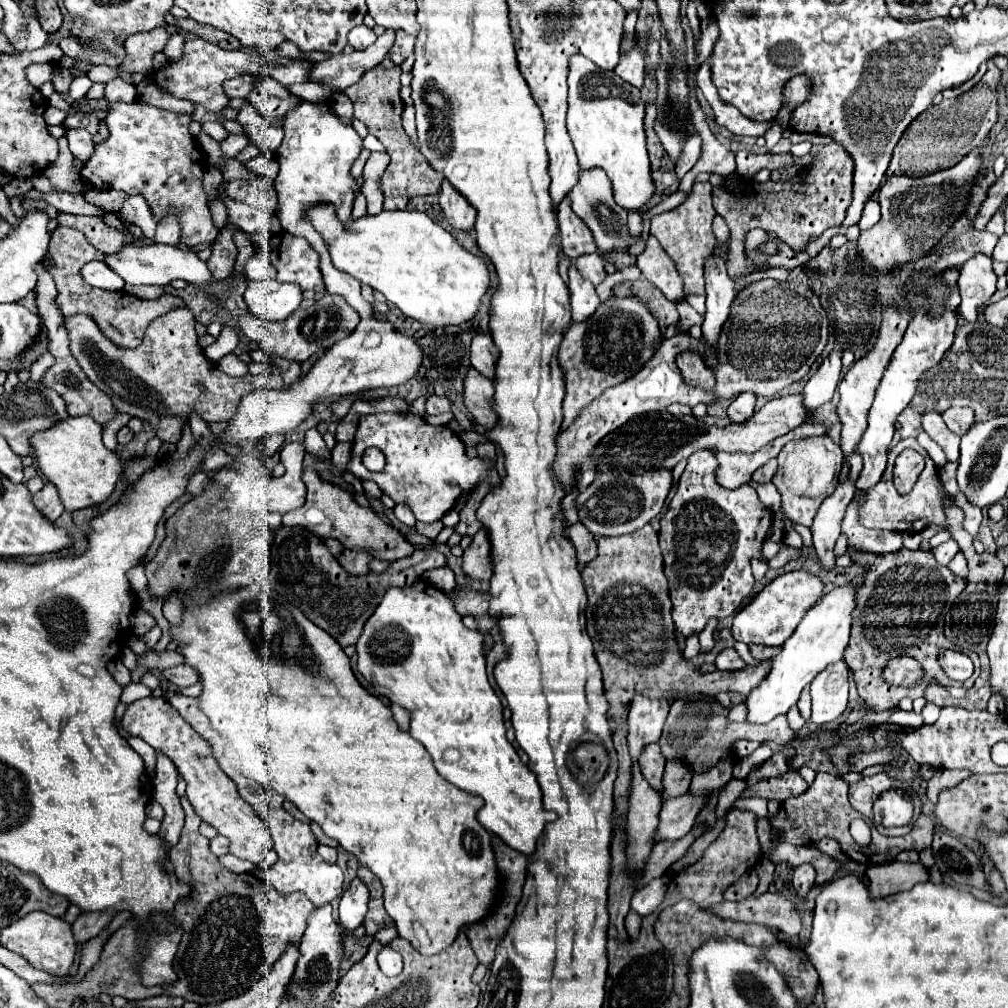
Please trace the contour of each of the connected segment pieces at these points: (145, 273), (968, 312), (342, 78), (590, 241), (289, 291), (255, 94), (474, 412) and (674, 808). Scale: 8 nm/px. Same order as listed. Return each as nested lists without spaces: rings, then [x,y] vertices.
[[[107,213],[103,219],[110,227],[114,227],[126,233],[126,243],[124,243],[124,247],[122,247],[118,253],[108,255],[108,257],[104,259],[104,263],[108,263],[128,285],[168,285],[168,283],[174,281],[174,279],[184,279],[186,283],[190,283],[190,285],[194,285],[198,291],[202,291],[212,303],[220,303],[220,297],[210,291],[210,287],[212,287],[212,283],[214,283],[214,275],[212,275],[212,271],[208,269],[208,263],[202,261],[196,253],[192,253],[192,251],[182,251],[182,249],[176,247],[176,245],[144,245],[142,249],[136,249],[136,247],[132,247],[132,239],[134,239],[132,233],[122,227],[115,213]]]
[[[982,253],[968,259],[960,267],[958,289],[962,295],[960,313],[968,321],[976,321],[978,305],[986,303],[996,291],[996,273],[992,271],[992,259]]]
[[[386,29],[376,39],[376,43],[370,45],[366,51],[354,51],[350,55],[338,53],[326,61],[314,63],[310,81],[326,83],[336,91],[344,91],[346,87],[354,85],[366,71],[370,71],[372,67],[382,63],[382,59],[390,53],[394,41],[396,41],[396,31]]]
[[[562,199],[558,205],[558,225],[560,225],[560,237],[562,237],[562,255],[568,259],[578,259],[586,253],[596,253],[594,237],[590,235],[586,223],[574,215],[570,201]]]
[[[278,281],[248,282],[244,293],[248,311],[264,321],[280,321],[292,315],[300,307],[302,291],[296,283]]]
[[[262,77],[260,81],[254,81],[254,89],[248,95],[248,101],[258,111],[262,111],[266,121],[272,121],[274,117],[284,121],[284,115],[292,107],[298,105],[296,97],[290,95],[288,89],[282,87],[282,83],[278,83],[276,79],[270,79],[270,77]]]
[[[470,367],[464,377],[464,405],[470,411],[472,419],[480,427],[492,427],[496,423],[496,415],[490,409],[490,399],[494,395],[494,385],[480,371]]]
[[[684,793],[678,799],[666,801],[660,811],[658,835],[654,835],[654,843],[674,841],[684,837],[692,829],[696,815],[704,809],[704,805],[706,805],[706,799],[694,799],[690,797],[690,793]]]

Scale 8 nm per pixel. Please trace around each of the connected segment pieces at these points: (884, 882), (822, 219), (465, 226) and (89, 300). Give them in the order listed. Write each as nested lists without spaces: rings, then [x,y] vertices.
[[[890,861],[874,865],[866,871],[866,875],[870,879],[870,893],[874,897],[886,897],[892,893],[908,891],[914,885],[930,879],[930,871],[920,861],[918,863]]]
[[[830,143],[826,145],[816,159],[810,163],[810,171],[804,179],[794,179],[790,187],[782,187],[774,181],[768,181],[766,185],[746,181],[746,199],[738,201],[732,197],[726,189],[714,189],[714,207],[724,217],[724,221],[730,227],[730,251],[726,257],[728,273],[730,277],[740,277],[758,269],[764,269],[762,265],[752,265],[752,261],[744,259],[744,233],[760,227],[764,231],[774,231],[782,241],[786,241],[792,249],[802,249],[810,237],[820,235],[824,229],[838,227],[844,221],[846,207],[852,199],[852,179],[854,179],[854,161],[850,155],[846,155],[846,149],[842,143]]]
[[[444,181],[440,189],[440,207],[444,211],[446,221],[454,229],[464,233],[470,233],[474,229],[474,223],[476,223],[474,207],[448,181]]]
[[[58,225],[54,229],[54,233],[52,233],[50,257],[44,259],[42,265],[46,265],[46,269],[50,271],[50,275],[56,281],[56,289],[58,289],[56,307],[62,311],[62,315],[64,317],[70,317],[70,315],[76,315],[76,313],[88,313],[88,315],[92,315],[94,321],[98,323],[98,327],[102,329],[102,333],[106,337],[110,337],[110,341],[114,345],[118,345],[118,347],[130,347],[130,349],[138,347],[142,343],[144,331],[146,331],[146,327],[150,325],[152,319],[156,319],[158,315],[168,313],[172,309],[178,309],[178,307],[186,305],[180,297],[168,295],[168,293],[164,293],[158,299],[146,301],[146,299],[138,299],[134,295],[128,295],[124,291],[94,289],[88,283],[84,283],[84,279],[80,275],[80,269],[88,261],[94,261],[94,259],[102,259],[102,253],[92,243],[88,243],[88,239],[80,231]]]

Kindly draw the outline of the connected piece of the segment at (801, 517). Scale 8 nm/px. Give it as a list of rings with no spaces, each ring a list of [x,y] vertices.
[[[828,435],[814,437],[816,441],[822,443],[796,443],[792,441],[790,445],[784,445],[780,455],[778,455],[778,471],[772,479],[776,489],[782,495],[782,511],[792,523],[802,523],[806,527],[812,525],[812,519],[820,507],[820,503],[834,493],[834,487],[838,485],[838,473],[842,467],[842,459],[822,459],[822,451],[826,448],[834,452],[836,457],[843,458],[843,452]]]

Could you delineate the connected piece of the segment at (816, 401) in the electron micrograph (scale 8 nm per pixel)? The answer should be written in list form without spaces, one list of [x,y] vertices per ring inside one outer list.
[[[832,351],[820,369],[808,379],[802,391],[802,405],[808,411],[816,411],[824,403],[828,403],[834,397],[834,391],[840,381],[840,351]]]

